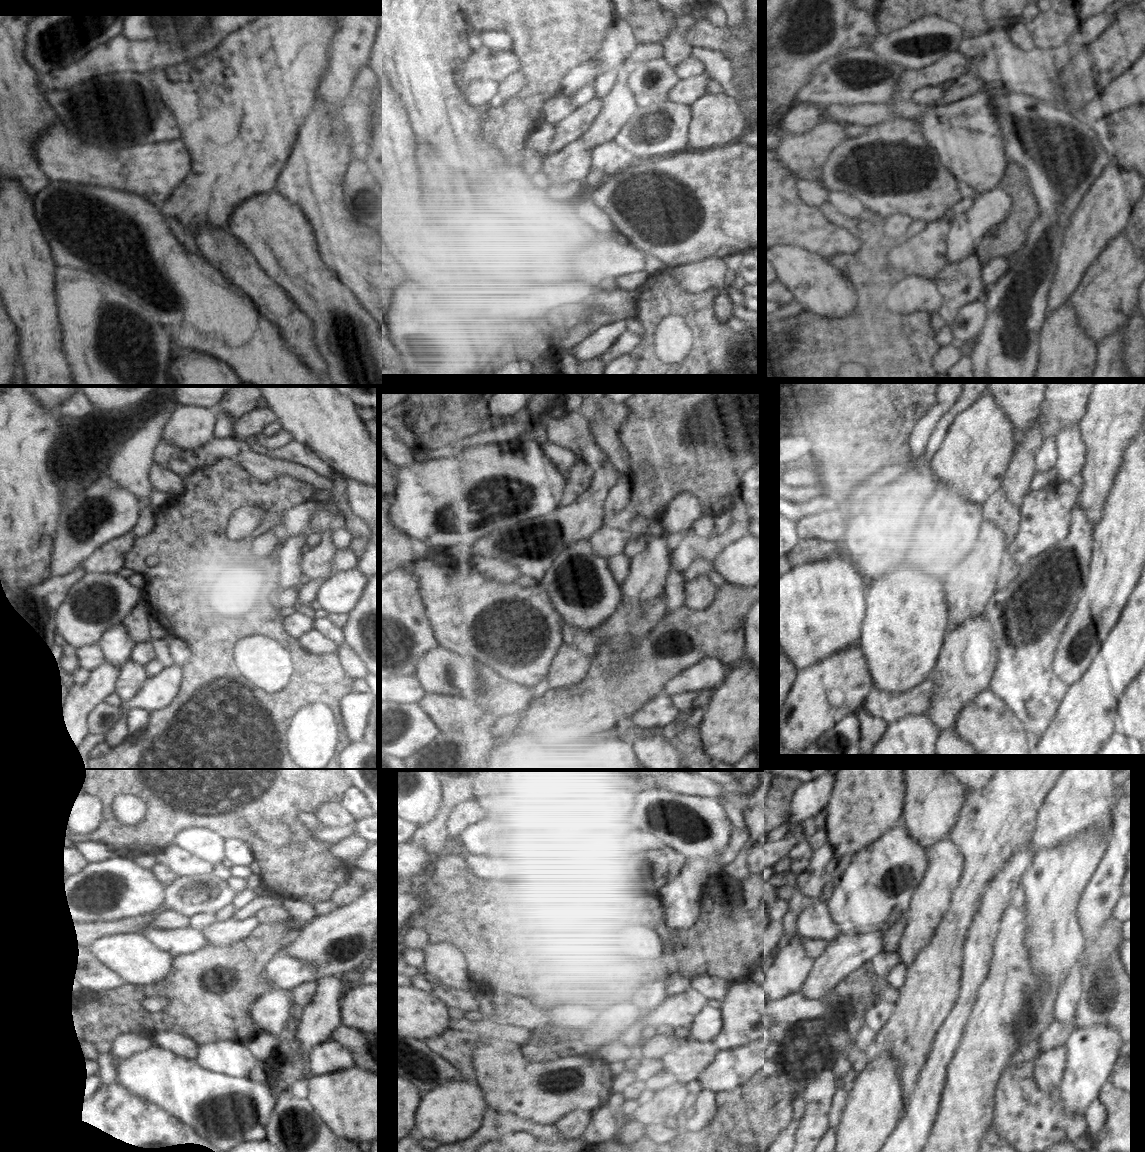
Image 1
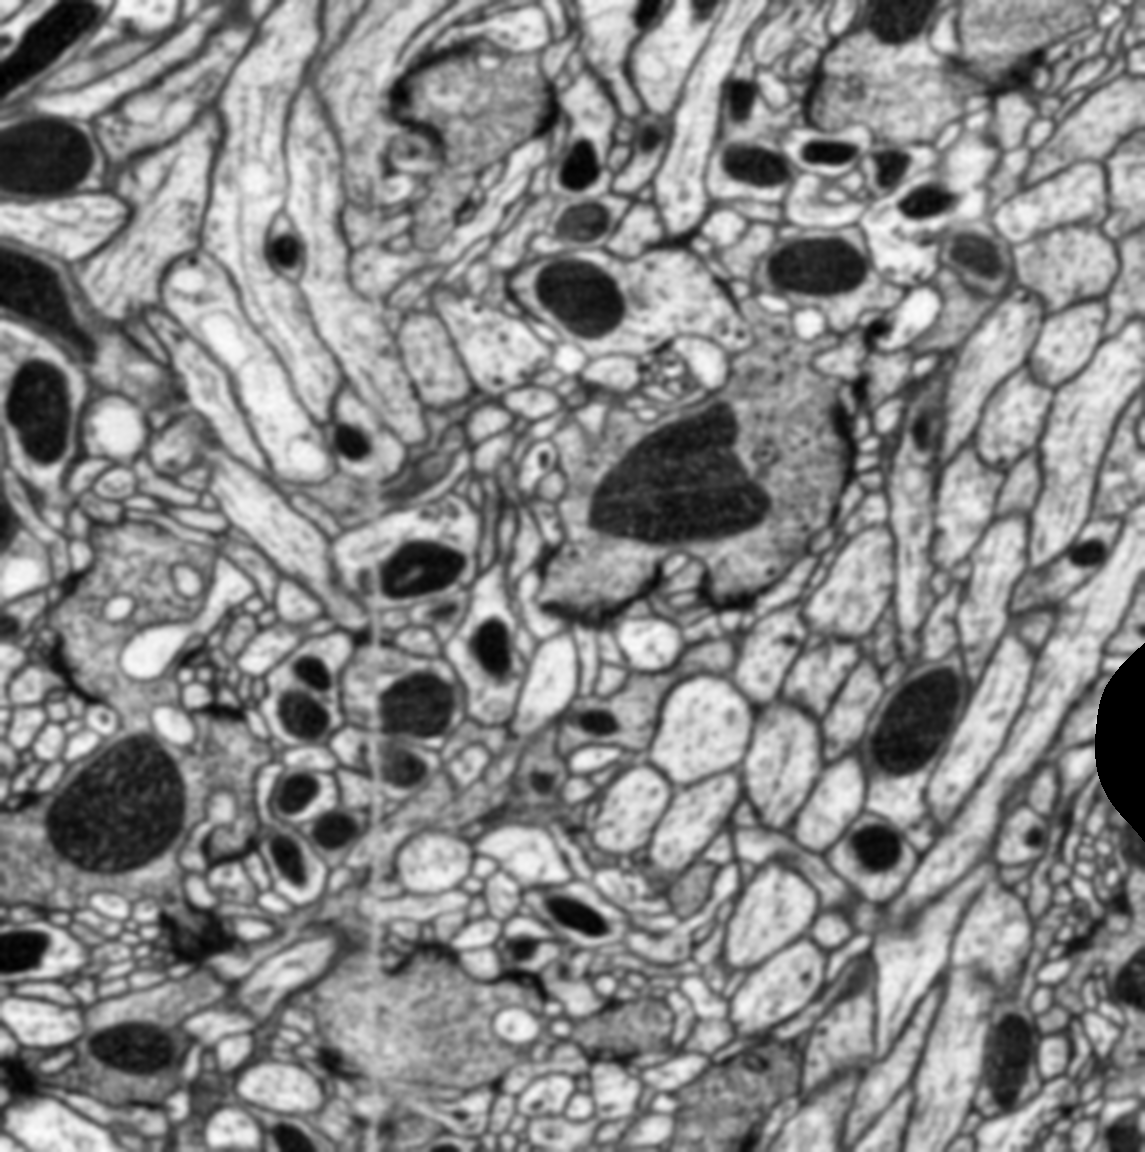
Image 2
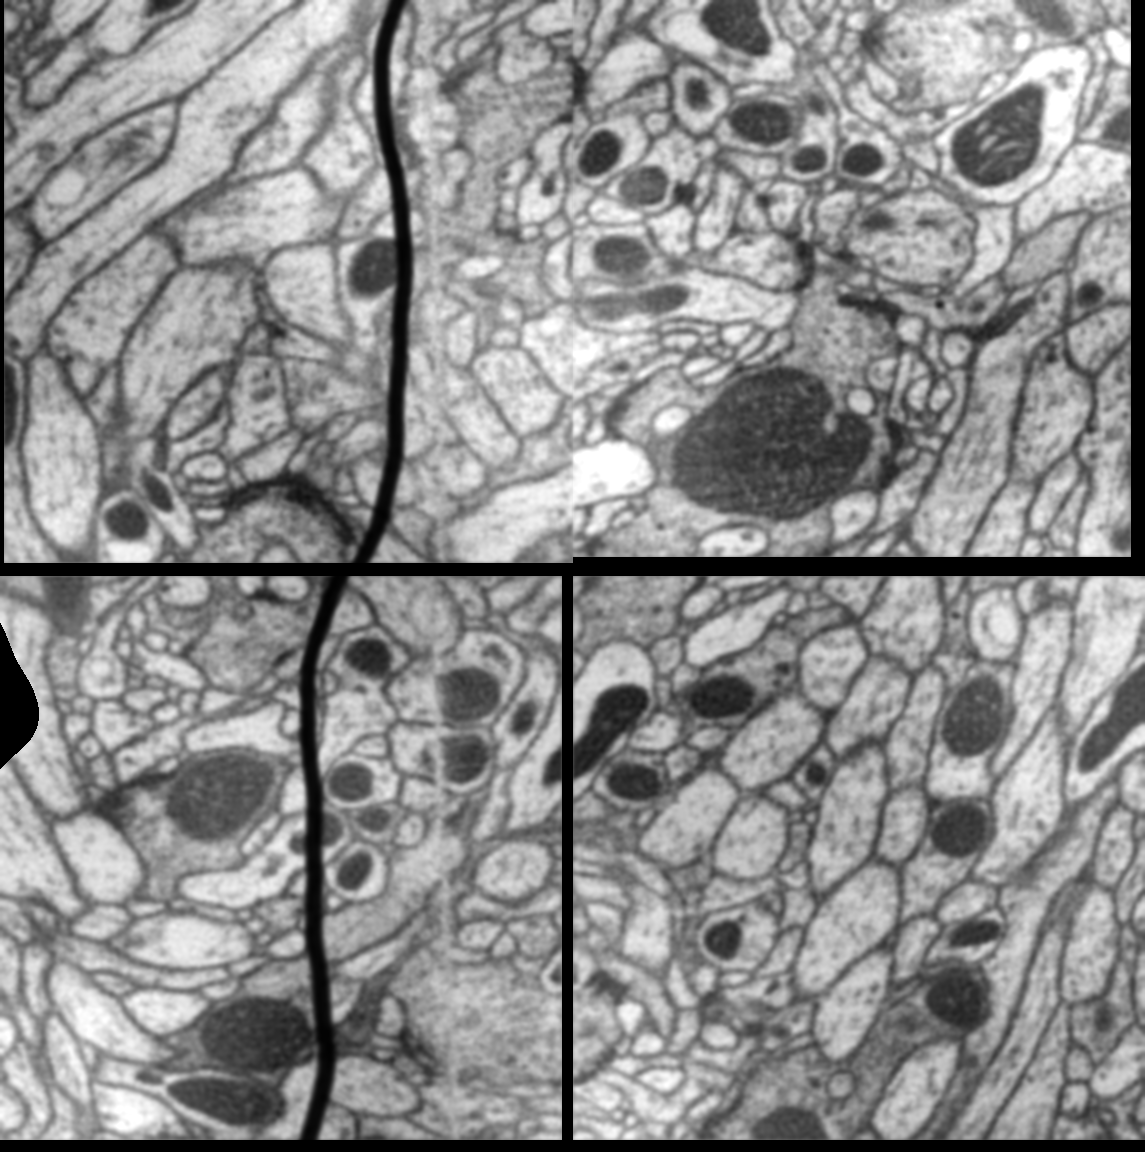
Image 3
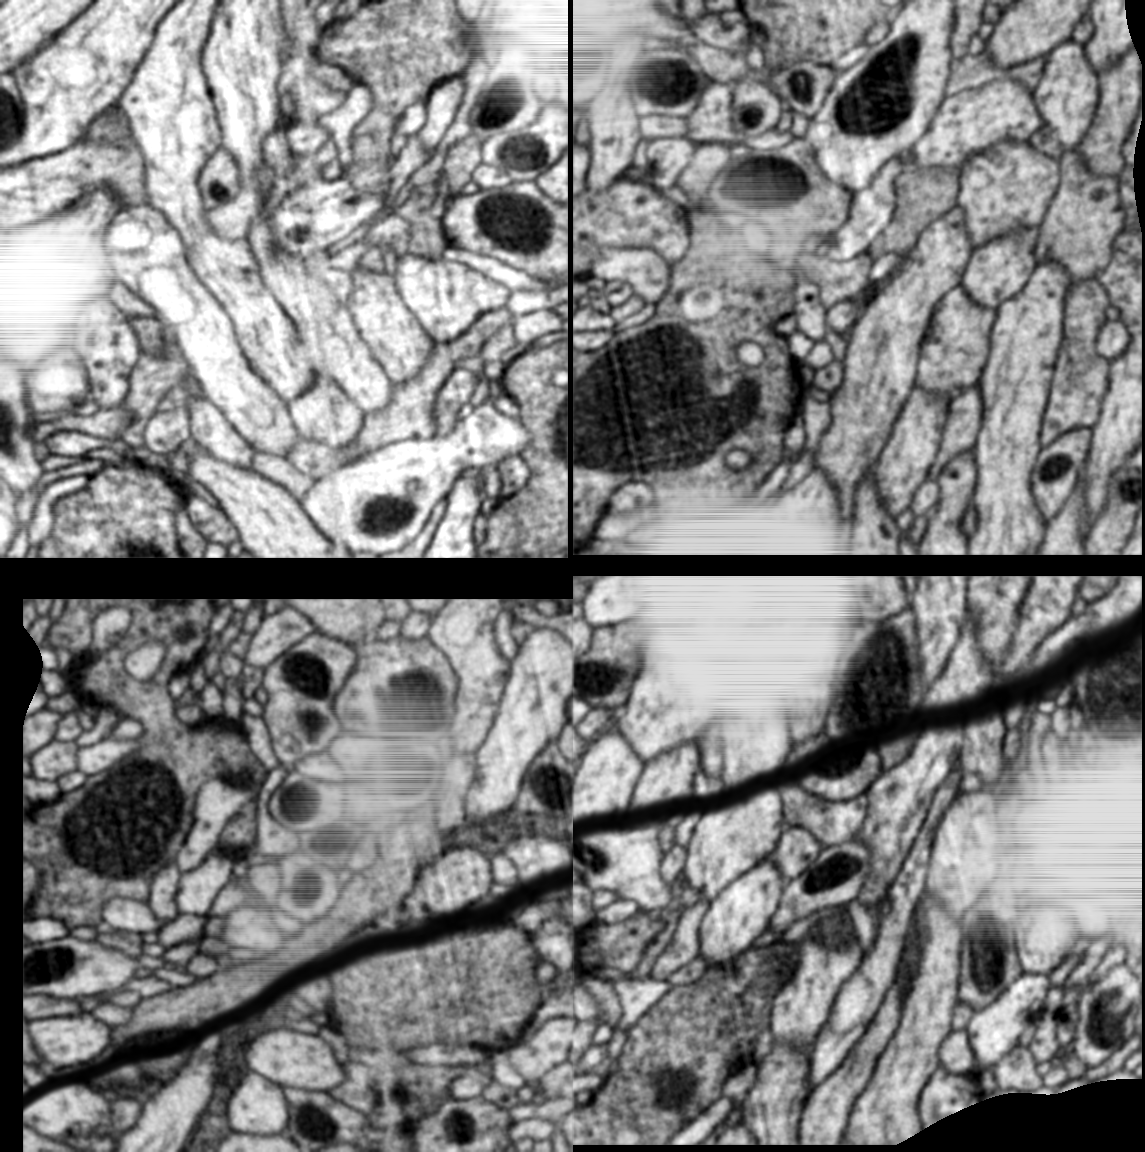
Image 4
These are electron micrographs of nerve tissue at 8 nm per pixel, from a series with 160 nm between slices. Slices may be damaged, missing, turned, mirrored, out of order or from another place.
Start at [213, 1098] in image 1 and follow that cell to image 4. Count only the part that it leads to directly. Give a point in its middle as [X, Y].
[56, 1106]

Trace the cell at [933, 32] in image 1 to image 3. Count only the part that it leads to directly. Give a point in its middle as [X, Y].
[724, 18]

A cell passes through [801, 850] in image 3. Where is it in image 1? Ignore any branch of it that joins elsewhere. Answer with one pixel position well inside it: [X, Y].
[778, 811]

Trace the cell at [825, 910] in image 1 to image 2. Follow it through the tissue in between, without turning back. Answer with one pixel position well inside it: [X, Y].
[708, 1005]

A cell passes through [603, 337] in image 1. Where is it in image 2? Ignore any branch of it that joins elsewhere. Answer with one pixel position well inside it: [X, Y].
[545, 429]

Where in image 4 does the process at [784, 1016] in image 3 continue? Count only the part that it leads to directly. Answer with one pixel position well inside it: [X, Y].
[687, 946]

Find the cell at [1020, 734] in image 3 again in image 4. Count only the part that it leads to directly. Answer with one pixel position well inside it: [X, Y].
[941, 606]

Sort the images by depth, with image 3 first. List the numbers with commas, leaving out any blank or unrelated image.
3, 4, 2, 1

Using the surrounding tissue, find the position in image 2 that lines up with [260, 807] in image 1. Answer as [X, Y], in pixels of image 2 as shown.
[164, 874]

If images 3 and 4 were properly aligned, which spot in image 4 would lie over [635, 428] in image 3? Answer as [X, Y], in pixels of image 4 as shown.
[528, 392]

